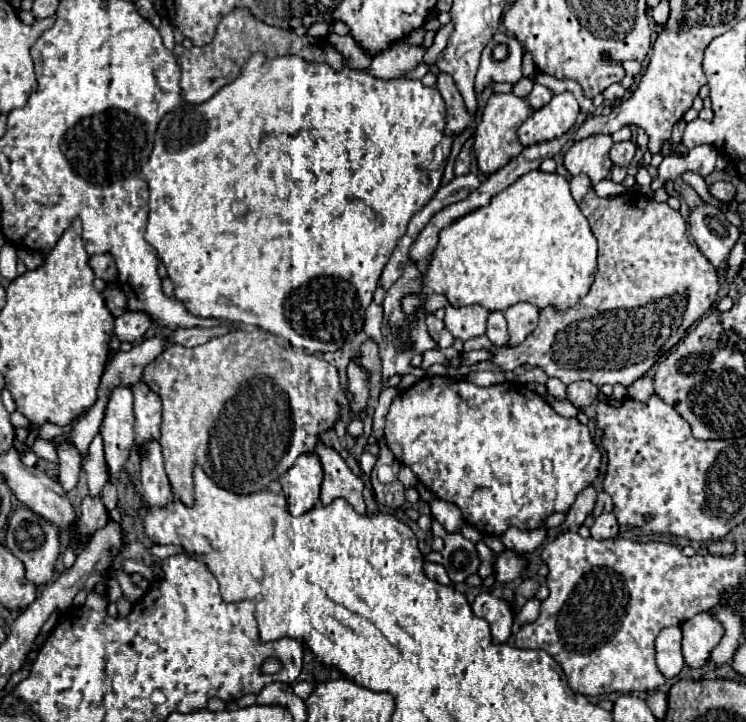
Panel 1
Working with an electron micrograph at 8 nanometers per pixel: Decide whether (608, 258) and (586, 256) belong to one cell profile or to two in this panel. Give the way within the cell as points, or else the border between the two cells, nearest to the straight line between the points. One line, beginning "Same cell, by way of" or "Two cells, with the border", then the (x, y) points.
Two cells, with the border (570, 308), (577, 305), (591, 290), (598, 265), (598, 241), (591, 231), (589, 221), (587, 221), (587, 218), (581, 211), (580, 204)

